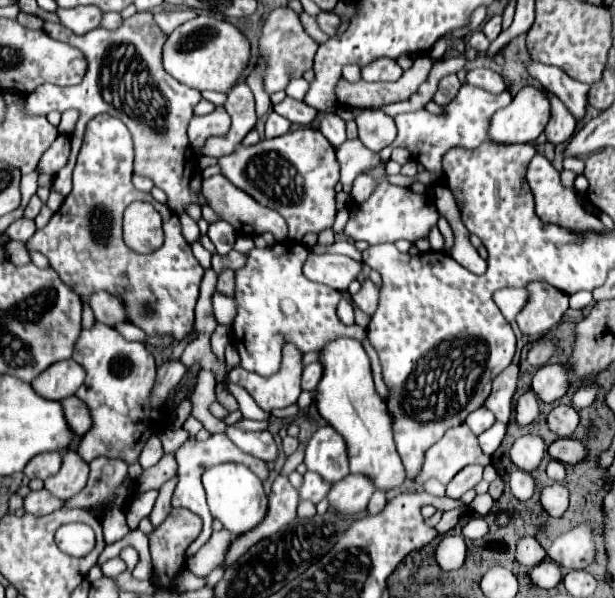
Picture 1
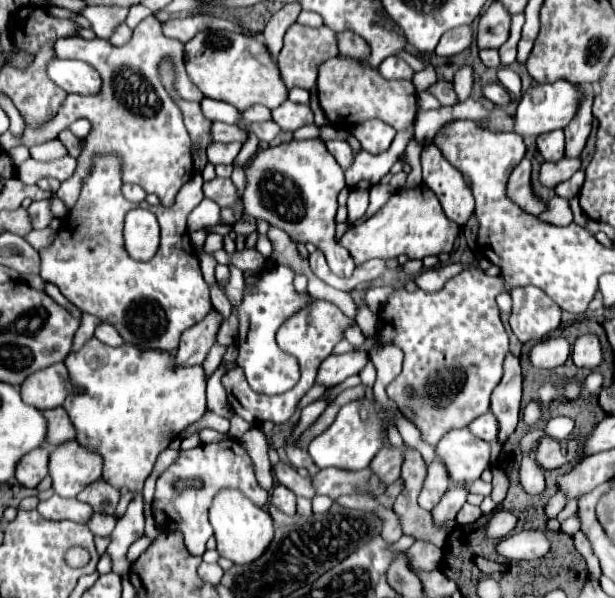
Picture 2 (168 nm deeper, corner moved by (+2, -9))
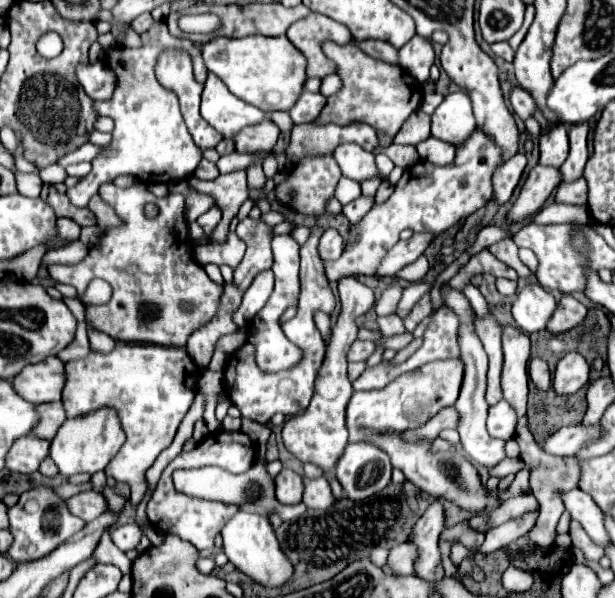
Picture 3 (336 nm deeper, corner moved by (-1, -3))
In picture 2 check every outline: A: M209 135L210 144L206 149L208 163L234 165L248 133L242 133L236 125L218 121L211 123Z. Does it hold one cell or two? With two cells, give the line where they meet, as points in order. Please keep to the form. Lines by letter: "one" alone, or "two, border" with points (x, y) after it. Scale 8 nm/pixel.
A: two, border (210, 143), (236, 140), (241, 143)

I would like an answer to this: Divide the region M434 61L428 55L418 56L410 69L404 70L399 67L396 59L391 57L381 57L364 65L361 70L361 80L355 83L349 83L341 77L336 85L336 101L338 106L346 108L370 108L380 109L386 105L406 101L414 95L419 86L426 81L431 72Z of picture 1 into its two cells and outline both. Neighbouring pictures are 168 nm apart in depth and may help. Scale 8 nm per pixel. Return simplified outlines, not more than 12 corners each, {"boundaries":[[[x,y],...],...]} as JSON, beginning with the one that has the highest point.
{"boundaries":[[[418,56],[393,82],[341,77],[338,106],[380,109],[406,101],[426,81],[434,61]],[[381,57],[364,65],[368,82],[393,82],[403,72],[396,59]]]}

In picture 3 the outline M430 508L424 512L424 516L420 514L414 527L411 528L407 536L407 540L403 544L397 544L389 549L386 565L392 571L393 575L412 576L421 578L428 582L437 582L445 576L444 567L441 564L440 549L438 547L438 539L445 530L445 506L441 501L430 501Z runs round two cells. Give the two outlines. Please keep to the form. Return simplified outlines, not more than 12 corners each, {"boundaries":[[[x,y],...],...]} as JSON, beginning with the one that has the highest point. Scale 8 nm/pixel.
{"boundaries":[[[430,502],[405,541],[417,549],[415,577],[445,577],[438,547],[445,506]],[[404,541],[389,549],[393,575],[415,575],[417,549]]]}

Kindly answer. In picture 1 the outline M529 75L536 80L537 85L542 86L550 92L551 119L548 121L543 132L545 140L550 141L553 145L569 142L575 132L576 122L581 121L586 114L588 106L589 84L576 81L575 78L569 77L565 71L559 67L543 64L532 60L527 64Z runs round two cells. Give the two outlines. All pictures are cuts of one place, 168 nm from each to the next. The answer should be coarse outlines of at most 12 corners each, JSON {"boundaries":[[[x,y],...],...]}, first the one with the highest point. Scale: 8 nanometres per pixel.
{"boundaries":[[[532,60],[529,75],[559,97],[576,122],[588,106],[589,84],[559,67]],[[552,94],[551,119],[543,137],[553,145],[569,142],[576,121]]]}

